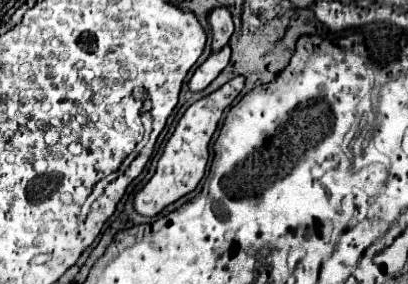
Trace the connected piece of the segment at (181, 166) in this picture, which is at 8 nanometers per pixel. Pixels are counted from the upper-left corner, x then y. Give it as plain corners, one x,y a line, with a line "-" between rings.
234,77
230,79
226,85
222,85
218,91
210,93
208,97
192,103
186,113
182,115
182,119
176,125
174,135
168,139
166,147
164,147
164,155
158,161
158,169
154,173
154,177
144,185
142,191
138,191
134,207
140,215
146,217
154,217
158,215
164,207
172,205
174,201
178,201
180,197
192,193
196,189
196,185
200,183
200,179
204,177
206,171
206,163
208,163
208,143
218,127
218,121
224,113
224,109
236,99
236,95
242,91
244,87
244,79
242,77

